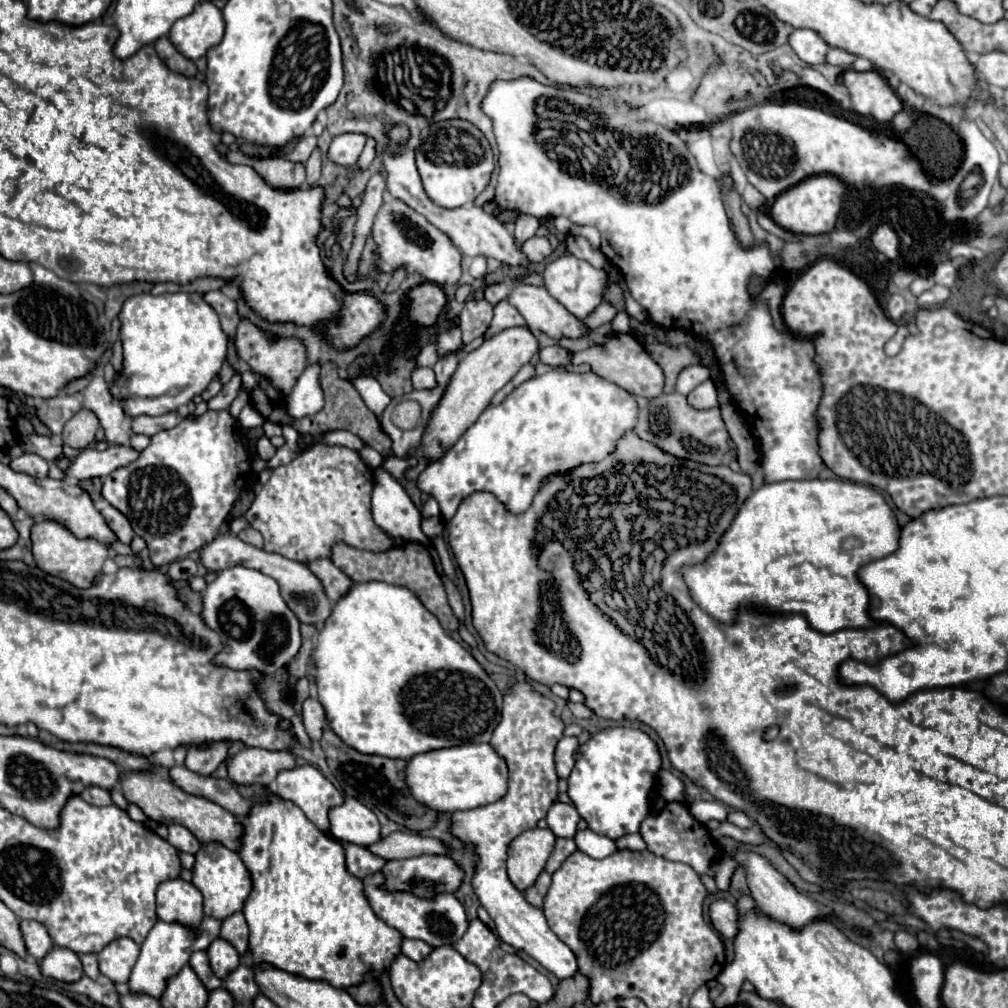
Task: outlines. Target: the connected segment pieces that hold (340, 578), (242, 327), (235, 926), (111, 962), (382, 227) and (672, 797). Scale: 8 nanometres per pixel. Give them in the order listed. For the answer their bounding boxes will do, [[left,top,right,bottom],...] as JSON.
[[306,559,352,601],[236,317,306,395],[220,911,248,955],[98,937,140,983],[372,197,462,285],[666,773,686,805]]

